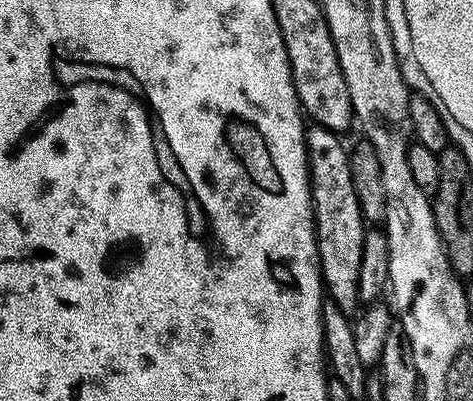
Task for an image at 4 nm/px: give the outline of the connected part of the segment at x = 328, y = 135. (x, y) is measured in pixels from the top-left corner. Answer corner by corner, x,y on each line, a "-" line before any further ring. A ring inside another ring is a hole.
319,125
309,126
304,133
308,150
308,181
312,185
312,218
316,221
316,248
320,254
322,282
327,298
336,303
344,315
351,316
362,303
358,293
358,269
362,266
366,220
358,205
358,193
354,193
354,177
350,177
349,148
344,147
340,139
343,138
337,132

